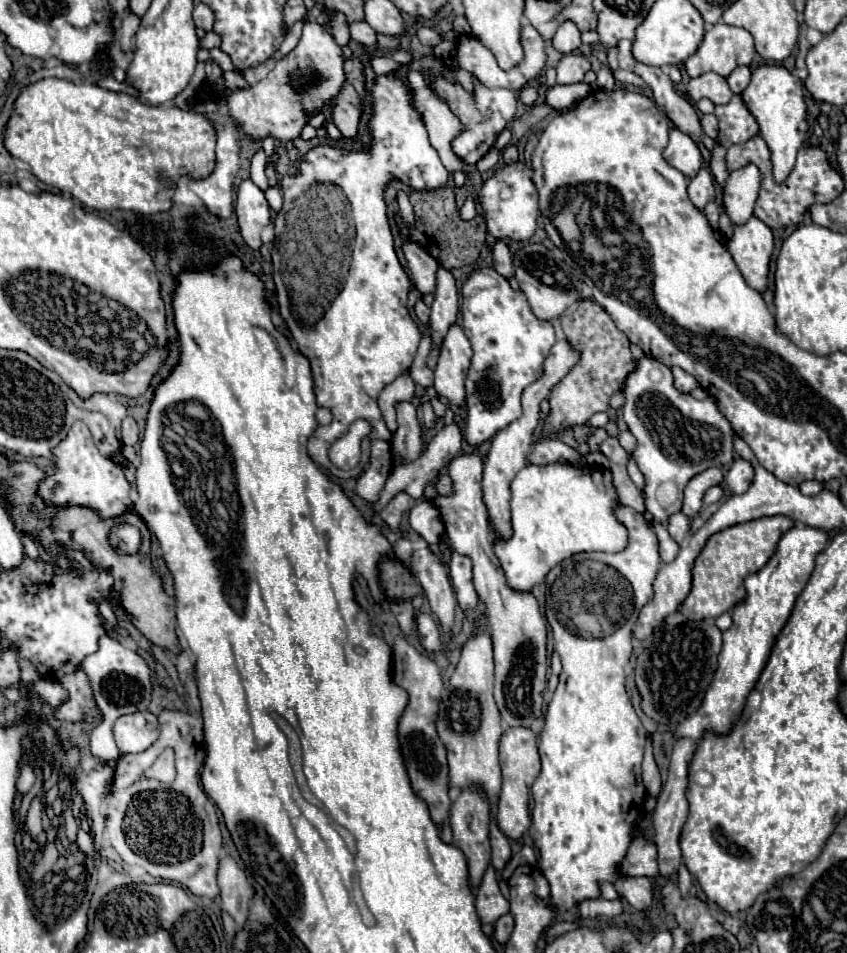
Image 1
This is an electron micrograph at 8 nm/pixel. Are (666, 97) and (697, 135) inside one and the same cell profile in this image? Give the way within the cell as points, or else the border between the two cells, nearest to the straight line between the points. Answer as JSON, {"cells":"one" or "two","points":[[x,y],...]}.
{"cells":"one","points":[[688,113]]}

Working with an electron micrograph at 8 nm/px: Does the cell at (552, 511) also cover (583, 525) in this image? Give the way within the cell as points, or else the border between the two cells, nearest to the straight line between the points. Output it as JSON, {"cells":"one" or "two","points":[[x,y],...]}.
{"cells":"one","points":[[560,501]]}

